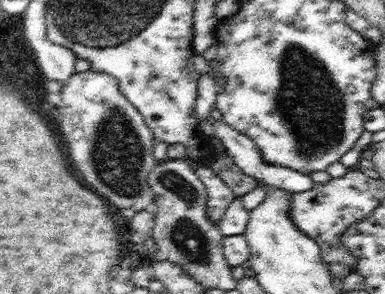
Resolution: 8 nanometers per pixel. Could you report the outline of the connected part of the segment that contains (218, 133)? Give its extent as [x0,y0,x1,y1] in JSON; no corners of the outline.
[214,117,314,195]

